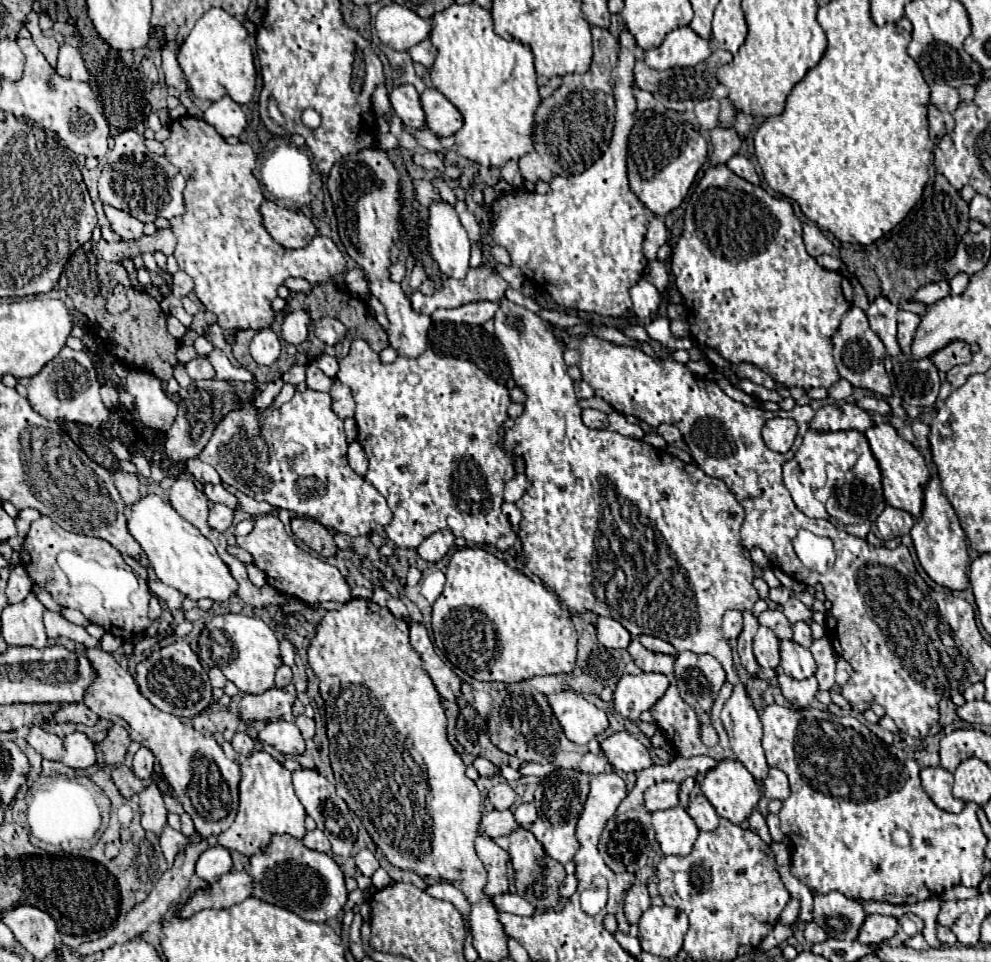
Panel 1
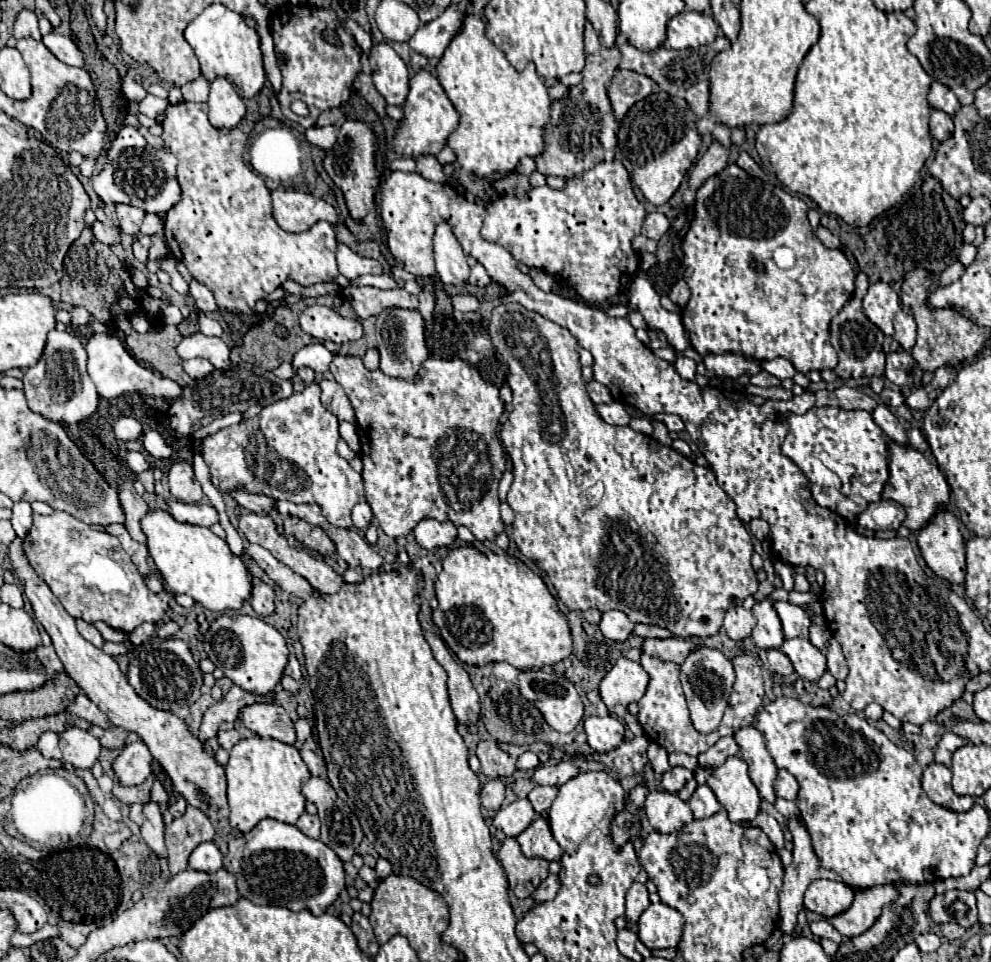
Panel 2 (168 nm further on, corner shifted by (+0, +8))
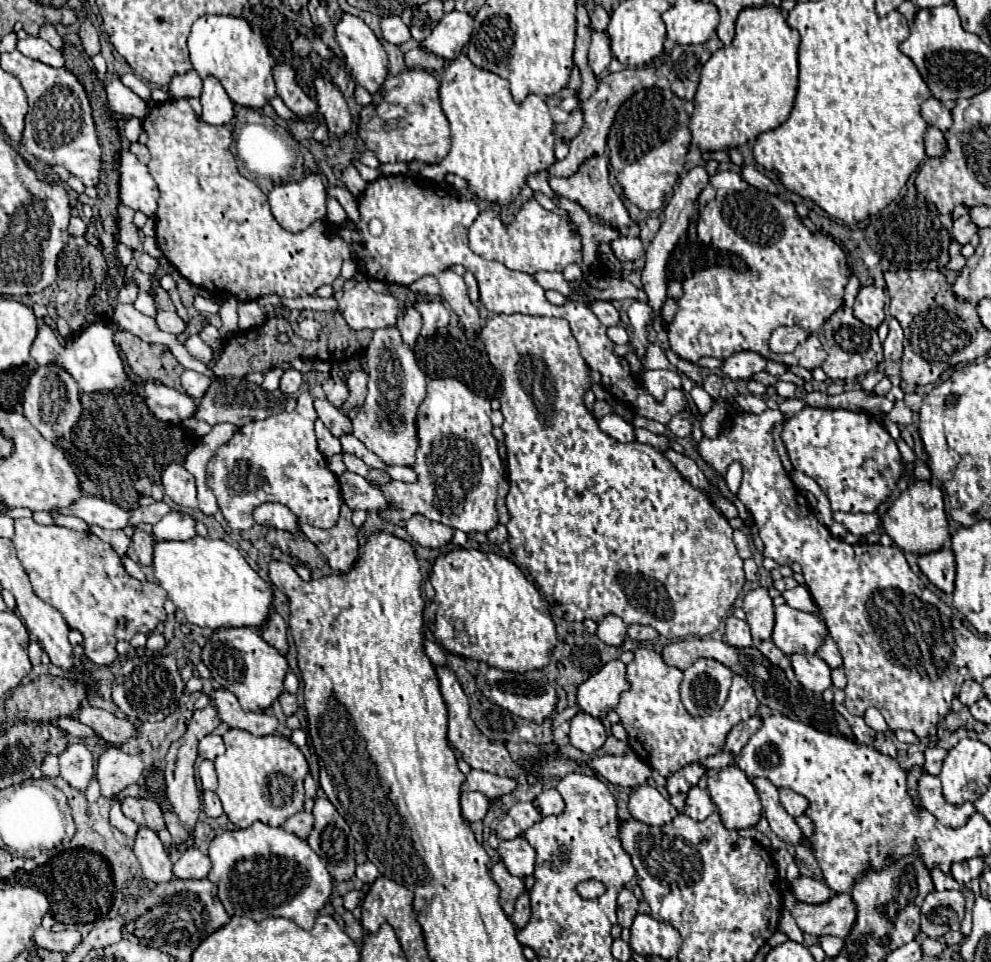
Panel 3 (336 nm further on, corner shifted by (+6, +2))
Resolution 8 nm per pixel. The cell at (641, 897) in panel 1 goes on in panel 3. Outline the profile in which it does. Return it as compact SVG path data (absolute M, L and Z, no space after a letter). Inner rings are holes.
M621 889L619 897L617 897L617 921L623 929L631 927L635 915L637 915L637 907L639 907L637 897L629 889Z

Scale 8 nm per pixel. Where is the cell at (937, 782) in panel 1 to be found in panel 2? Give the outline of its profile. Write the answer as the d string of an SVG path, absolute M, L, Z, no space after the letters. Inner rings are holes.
M931 763L923 771L923 791L929 795L929 799L945 809L951 809L955 813L969 811L975 805L973 797L959 797L951 789L951 769L941 763Z

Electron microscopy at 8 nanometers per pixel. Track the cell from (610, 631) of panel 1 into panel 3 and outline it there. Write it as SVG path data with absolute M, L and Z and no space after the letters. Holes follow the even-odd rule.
M607 615L597 625L597 637L607 645L619 647L623 643L625 635L627 635L627 625L617 615Z

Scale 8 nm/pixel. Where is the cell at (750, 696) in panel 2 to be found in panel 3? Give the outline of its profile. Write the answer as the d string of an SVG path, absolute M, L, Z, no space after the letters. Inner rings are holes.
M637 649L635 659L627 665L627 677L631 681L631 689L621 695L617 705L617 715L621 717L621 725L629 735L631 749L655 767L663 777L673 775L685 765L695 763L697 759L705 759L721 751L727 733L741 721L747 721L757 713L757 697L753 687L745 677L735 675L729 691L729 699L725 705L709 715L709 717L689 717L679 699L679 683L683 673L675 667L663 663L661 655L653 649Z

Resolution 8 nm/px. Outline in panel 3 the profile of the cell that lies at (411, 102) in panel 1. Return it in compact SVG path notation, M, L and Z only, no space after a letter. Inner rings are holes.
M343 13L343 17L337 23L335 31L337 31L335 37L337 37L337 41L339 41L339 45L341 45L343 53L345 53L345 63L351 69L355 81L361 87L365 87L369 93L381 91L383 83L385 83L385 79L389 75L389 57L387 57L383 45L373 35L373 31L359 17L353 17L349 13Z

